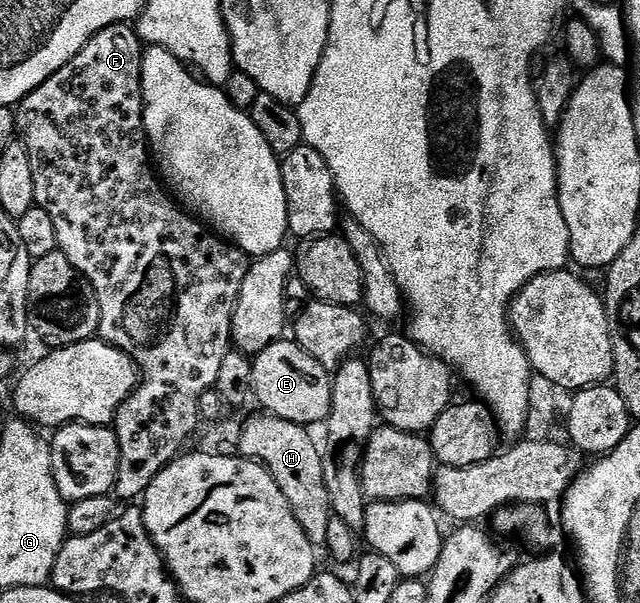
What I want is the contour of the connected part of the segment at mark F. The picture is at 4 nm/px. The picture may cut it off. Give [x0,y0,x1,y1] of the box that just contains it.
[16,25,251,500]

